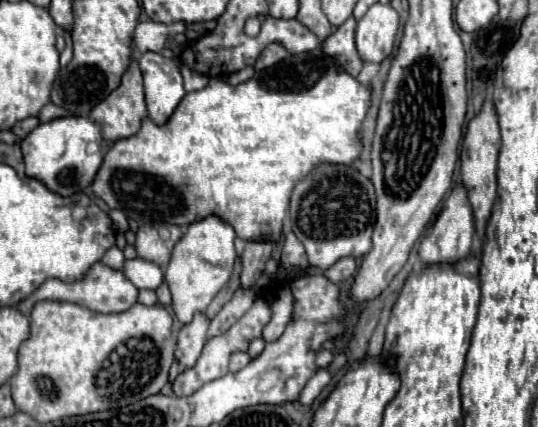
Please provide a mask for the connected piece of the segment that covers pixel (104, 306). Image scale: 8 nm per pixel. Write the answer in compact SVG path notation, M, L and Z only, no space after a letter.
M94 263L88 273L80 279L80 281L72 281L72 283L66 283L66 281L60 281L60 279L48 279L44 281L44 285L40 285L40 289L36 289L34 293L30 293L24 301L18 303L18 309L24 313L24 315L30 315L32 307L38 303L38 301L44 301L44 299L52 299L52 301L68 301L68 303L78 303L82 307L88 307L92 311L98 311L98 313L120 313L120 311L126 311L130 309L136 301L138 301L138 289L124 277L122 271L118 269L112 269L104 263Z

